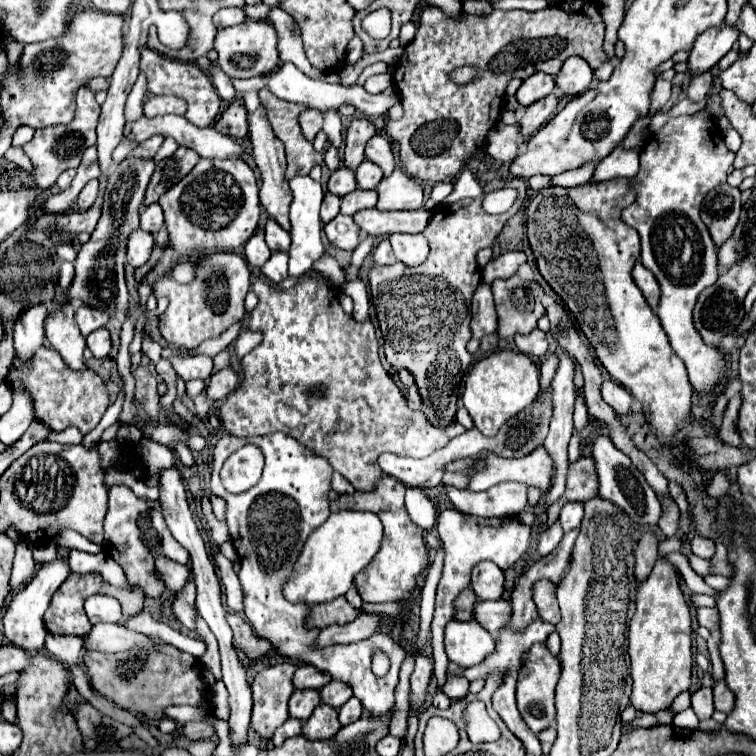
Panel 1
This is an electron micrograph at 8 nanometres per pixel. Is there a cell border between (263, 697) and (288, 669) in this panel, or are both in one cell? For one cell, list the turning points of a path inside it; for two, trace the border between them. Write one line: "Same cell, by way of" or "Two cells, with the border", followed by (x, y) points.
Same cell, by way of (274, 680)

